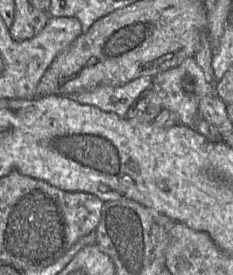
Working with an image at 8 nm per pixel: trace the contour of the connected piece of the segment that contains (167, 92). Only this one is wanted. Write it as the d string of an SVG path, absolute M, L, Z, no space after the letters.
M188 57L174 68L153 77L151 88L156 92L164 109L176 114L178 123L194 127L199 117L199 102L206 96L215 95L215 85L208 82L194 57Z

